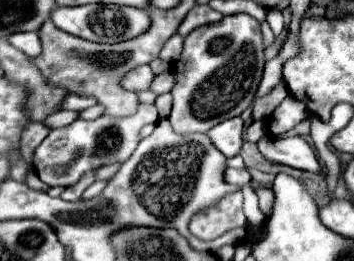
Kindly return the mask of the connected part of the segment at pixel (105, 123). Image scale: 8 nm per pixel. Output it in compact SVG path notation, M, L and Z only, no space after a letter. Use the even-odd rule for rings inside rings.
M139 103L135 115L129 115L129 117L109 117L109 115L103 115L99 119L93 119L93 121L77 119L71 125L53 129L43 139L43 143L35 149L35 173L49 187L71 187L87 171L127 161L131 157L131 153L135 151L139 139L141 139L139 137L141 127L147 125L149 121L157 123L157 109L155 109L155 105ZM59 163L67 163L69 165L69 173L65 177L55 177L53 171L51 171Z

